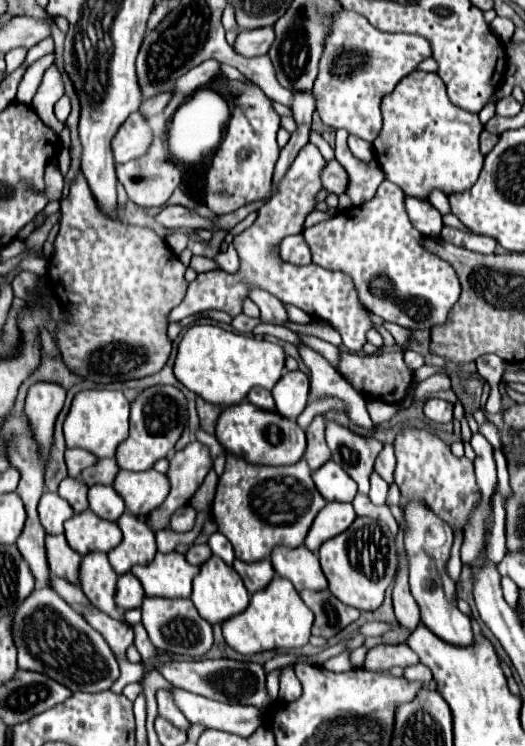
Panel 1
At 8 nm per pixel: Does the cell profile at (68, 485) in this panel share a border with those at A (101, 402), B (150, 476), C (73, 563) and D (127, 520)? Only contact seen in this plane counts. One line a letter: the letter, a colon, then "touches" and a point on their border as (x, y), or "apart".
A: apart
B: apart
C: apart
D: apart

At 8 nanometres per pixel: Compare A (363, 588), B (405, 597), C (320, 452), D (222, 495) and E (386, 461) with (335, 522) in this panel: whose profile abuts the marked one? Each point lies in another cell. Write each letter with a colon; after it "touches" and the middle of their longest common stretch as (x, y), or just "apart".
A: touches (337, 535)
B: apart
C: apart
D: touches (311, 523)
E: apart

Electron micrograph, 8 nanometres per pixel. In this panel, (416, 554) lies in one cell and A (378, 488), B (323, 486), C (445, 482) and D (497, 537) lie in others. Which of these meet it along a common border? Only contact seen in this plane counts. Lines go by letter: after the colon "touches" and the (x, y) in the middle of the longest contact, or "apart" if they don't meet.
A: apart
B: apart
C: touches (430, 509)
D: apart

